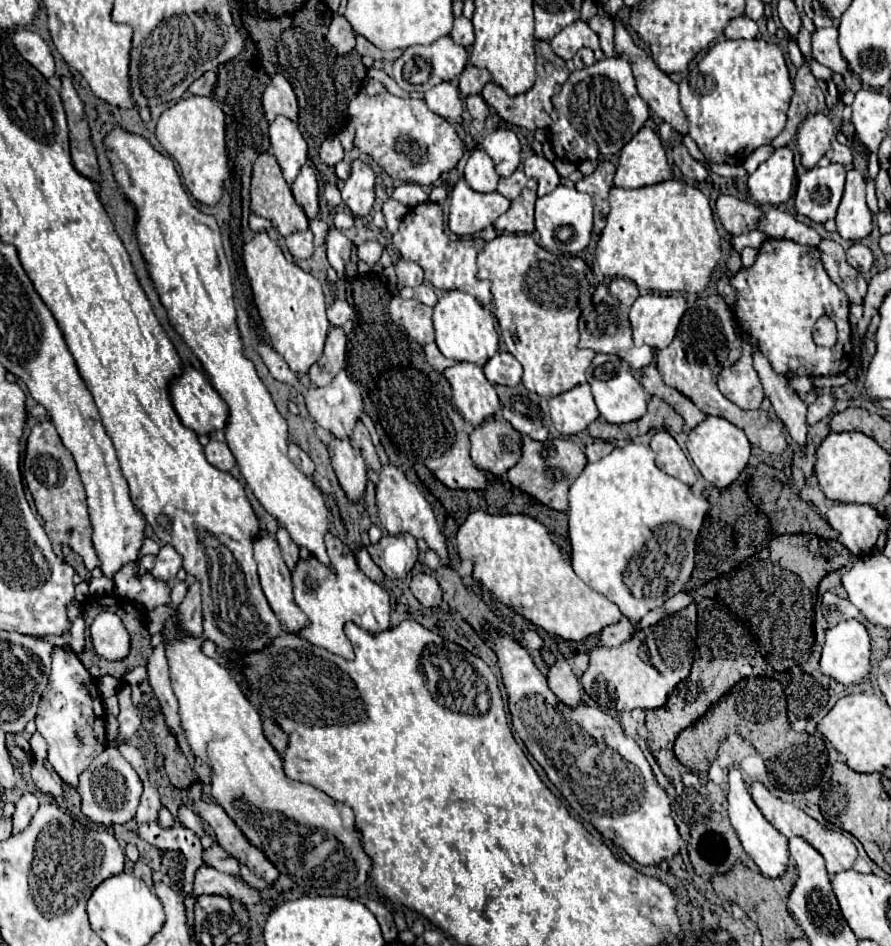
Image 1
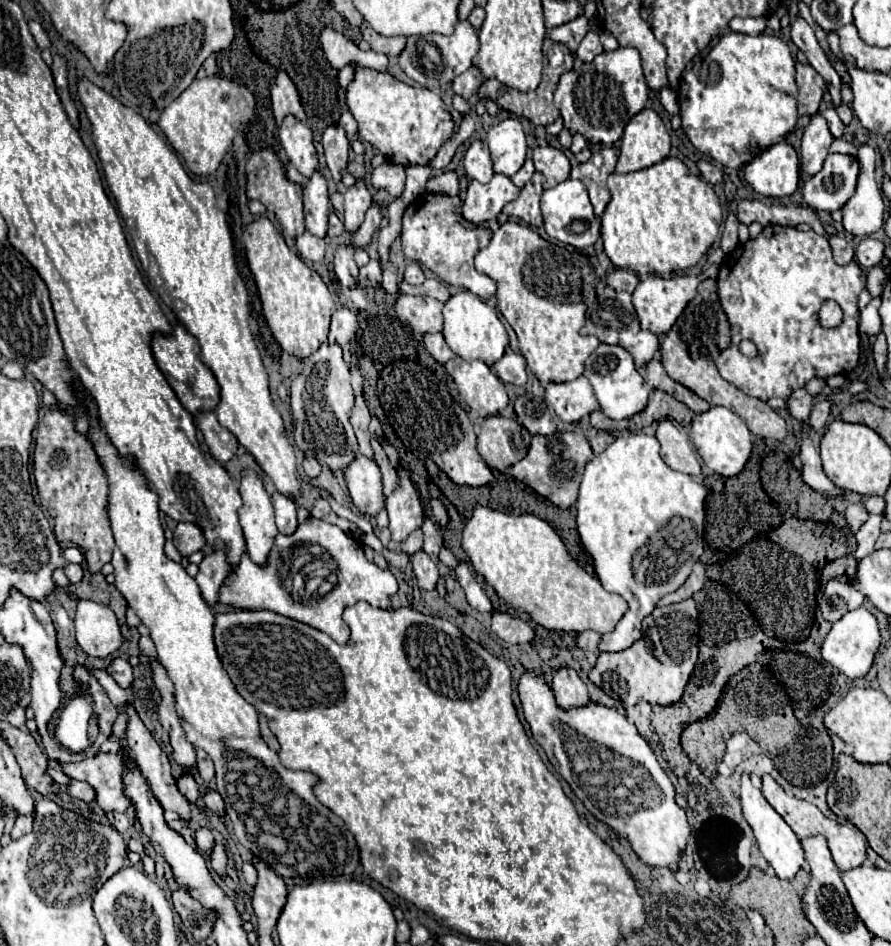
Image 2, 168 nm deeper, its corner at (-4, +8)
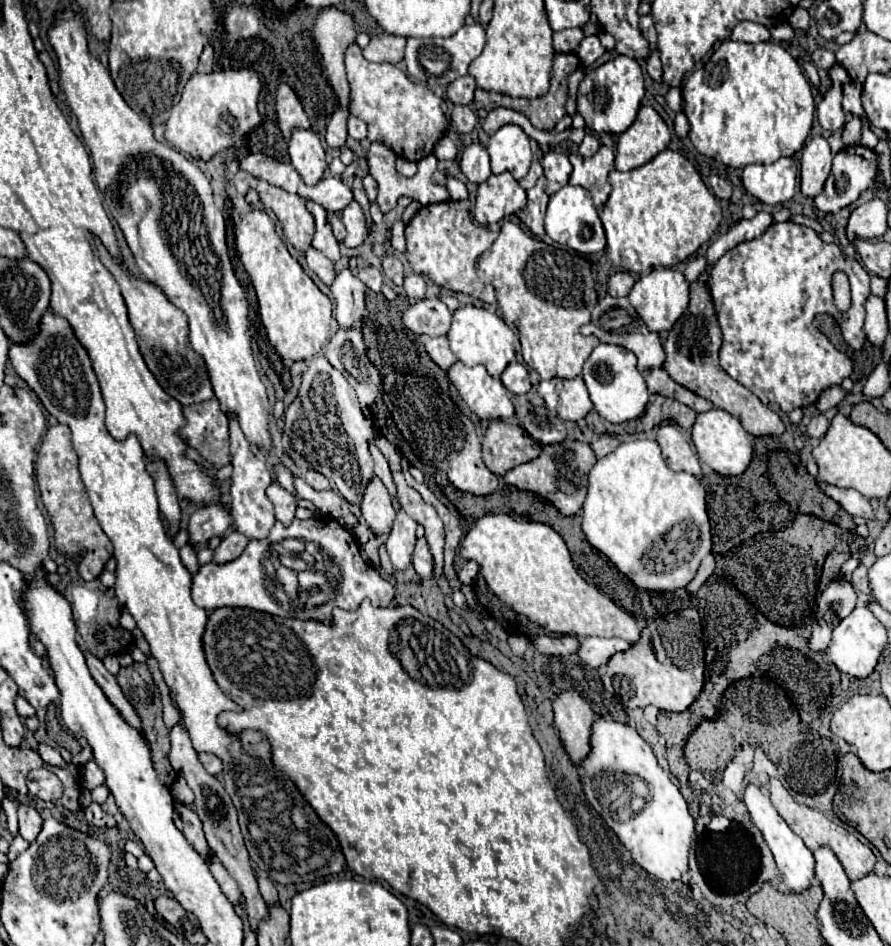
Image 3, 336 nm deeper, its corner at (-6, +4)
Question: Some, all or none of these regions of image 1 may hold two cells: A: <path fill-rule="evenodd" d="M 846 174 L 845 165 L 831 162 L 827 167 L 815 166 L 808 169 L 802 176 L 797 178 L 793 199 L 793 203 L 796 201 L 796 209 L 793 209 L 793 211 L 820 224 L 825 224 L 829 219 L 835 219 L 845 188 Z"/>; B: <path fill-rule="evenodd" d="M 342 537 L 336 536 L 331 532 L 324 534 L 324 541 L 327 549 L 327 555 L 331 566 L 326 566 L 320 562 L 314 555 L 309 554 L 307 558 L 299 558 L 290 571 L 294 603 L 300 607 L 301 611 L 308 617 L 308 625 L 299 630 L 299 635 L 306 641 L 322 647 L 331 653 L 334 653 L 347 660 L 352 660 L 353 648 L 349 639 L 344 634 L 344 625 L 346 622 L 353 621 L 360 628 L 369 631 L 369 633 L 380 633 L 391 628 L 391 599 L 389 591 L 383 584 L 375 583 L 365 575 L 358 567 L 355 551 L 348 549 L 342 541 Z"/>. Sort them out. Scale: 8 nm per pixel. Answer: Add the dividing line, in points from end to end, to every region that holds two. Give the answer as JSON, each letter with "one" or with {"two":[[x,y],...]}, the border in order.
{"A":"one","B":"one"}

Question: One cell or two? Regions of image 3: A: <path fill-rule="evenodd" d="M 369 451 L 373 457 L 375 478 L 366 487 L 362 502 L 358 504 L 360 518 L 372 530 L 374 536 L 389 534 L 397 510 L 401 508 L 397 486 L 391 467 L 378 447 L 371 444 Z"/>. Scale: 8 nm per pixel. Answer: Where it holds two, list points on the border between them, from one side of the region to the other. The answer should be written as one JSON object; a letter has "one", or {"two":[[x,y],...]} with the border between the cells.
{"A":{"two":[[375,477],[385,487],[396,510]]}}

